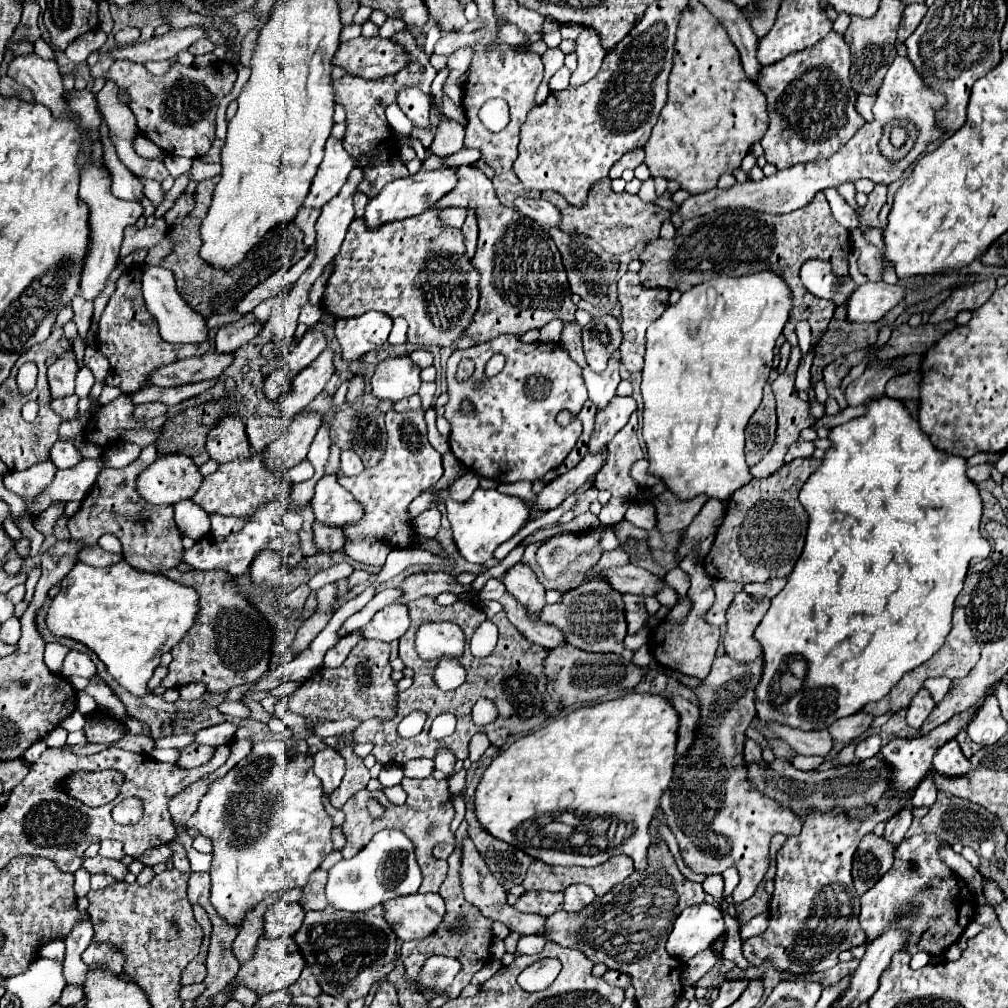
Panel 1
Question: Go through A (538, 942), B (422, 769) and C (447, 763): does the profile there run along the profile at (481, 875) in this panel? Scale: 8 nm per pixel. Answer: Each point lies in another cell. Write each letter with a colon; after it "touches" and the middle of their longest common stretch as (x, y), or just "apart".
A: touches (531, 934)
B: apart
C: apart

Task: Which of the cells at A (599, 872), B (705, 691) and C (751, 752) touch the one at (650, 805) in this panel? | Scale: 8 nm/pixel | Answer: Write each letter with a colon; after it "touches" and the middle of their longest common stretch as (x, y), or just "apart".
A: touches (610, 857)
B: touches (667, 784)
C: apart

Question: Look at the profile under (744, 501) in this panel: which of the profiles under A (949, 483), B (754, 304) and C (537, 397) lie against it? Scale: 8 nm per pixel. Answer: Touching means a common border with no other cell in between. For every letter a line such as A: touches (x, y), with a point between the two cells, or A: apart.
A: touches (807, 515)
B: touches (739, 488)
C: apart

